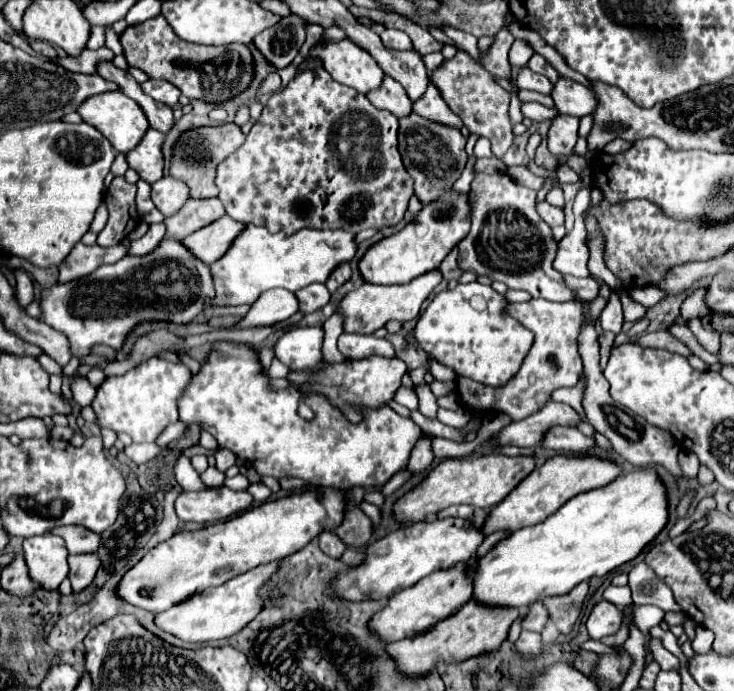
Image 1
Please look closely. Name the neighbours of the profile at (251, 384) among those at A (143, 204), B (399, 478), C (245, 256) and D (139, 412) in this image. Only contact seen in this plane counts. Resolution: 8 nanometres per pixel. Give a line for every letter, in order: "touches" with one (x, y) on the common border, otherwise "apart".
A: apart
B: touches (392, 476)
C: apart
D: touches (180, 397)

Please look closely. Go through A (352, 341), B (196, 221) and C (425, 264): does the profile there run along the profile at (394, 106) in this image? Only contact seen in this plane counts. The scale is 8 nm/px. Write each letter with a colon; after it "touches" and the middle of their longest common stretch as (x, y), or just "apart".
A: apart
B: apart
C: apart

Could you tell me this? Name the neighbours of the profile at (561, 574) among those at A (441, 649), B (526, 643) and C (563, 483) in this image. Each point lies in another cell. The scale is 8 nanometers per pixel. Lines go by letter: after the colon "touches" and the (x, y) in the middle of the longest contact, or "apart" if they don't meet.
A: touches (495, 606)
B: apart
C: touches (570, 499)

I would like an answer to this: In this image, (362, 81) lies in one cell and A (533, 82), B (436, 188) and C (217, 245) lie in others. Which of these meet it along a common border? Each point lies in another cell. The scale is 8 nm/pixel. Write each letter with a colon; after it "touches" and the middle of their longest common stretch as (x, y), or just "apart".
A: apart
B: apart
C: apart

